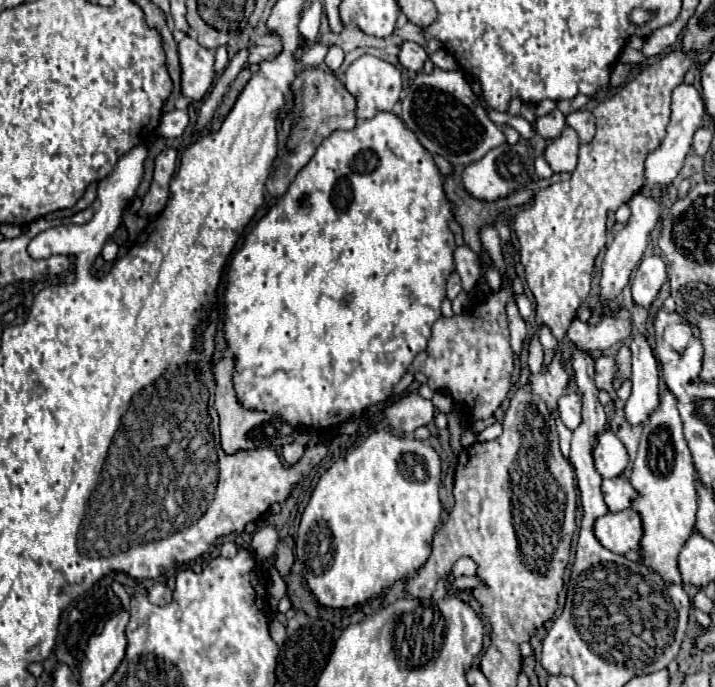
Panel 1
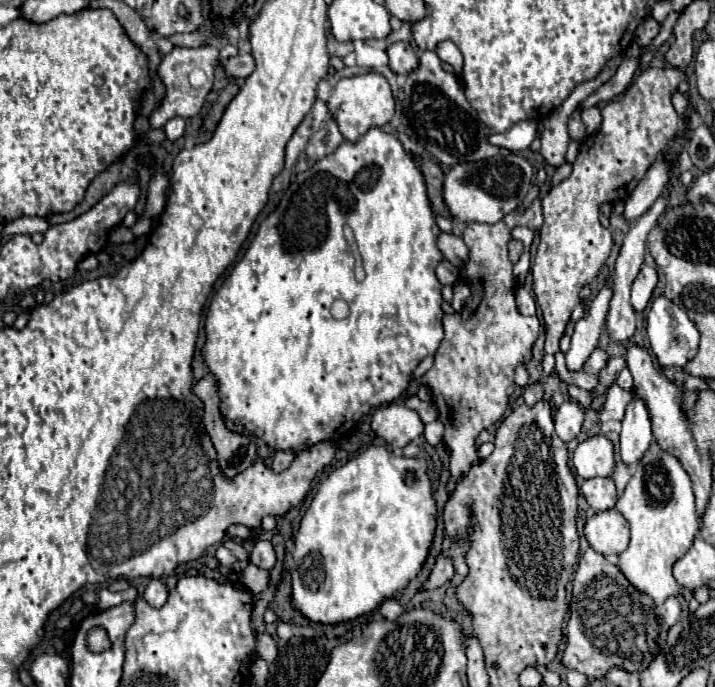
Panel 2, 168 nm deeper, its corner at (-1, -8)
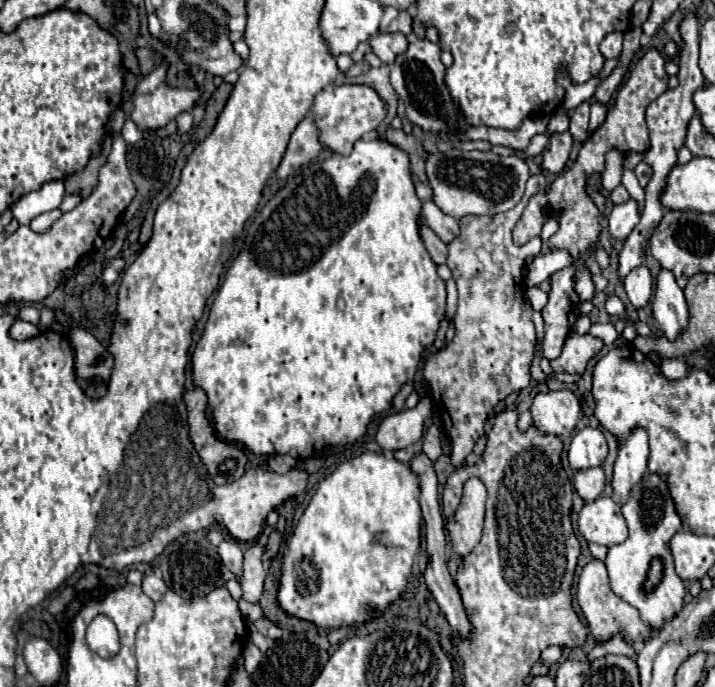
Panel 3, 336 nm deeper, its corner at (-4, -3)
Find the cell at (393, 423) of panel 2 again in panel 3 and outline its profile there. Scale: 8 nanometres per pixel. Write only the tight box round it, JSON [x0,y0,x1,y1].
[376,397,434,451]

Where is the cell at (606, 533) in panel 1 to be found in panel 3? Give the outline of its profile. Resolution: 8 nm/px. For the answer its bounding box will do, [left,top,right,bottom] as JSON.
[578,495,628,547]

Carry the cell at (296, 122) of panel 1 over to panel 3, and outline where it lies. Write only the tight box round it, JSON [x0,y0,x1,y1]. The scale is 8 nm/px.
[276,117,322,177]

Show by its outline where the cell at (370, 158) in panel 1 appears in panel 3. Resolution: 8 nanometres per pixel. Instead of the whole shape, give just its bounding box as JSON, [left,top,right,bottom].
[192,139,446,459]

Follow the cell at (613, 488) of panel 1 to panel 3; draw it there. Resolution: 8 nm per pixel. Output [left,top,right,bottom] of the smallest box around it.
[574,467,604,501]

